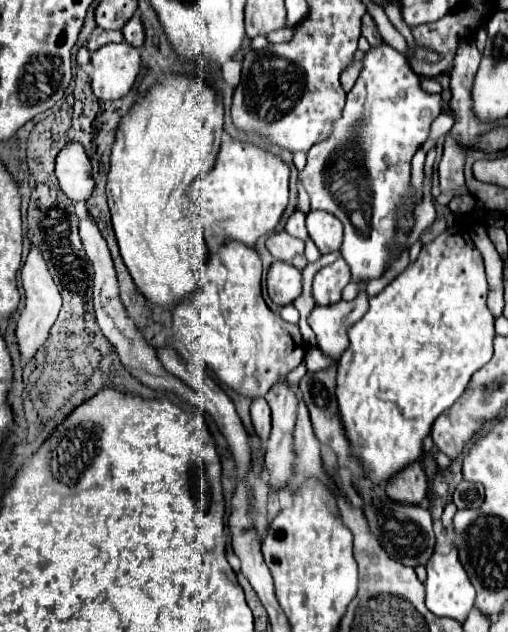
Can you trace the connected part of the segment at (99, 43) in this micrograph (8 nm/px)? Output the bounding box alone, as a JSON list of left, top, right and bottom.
[87,27,123,51]

